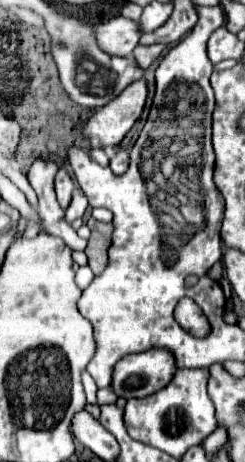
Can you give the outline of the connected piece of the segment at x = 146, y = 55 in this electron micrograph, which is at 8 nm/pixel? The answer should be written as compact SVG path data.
M152 44L152 46L136 46L134 52L132 52L132 58L136 60L136 64L138 64L142 70L146 70L146 68L162 54L162 50L164 50L164 46L160 46L160 44Z

